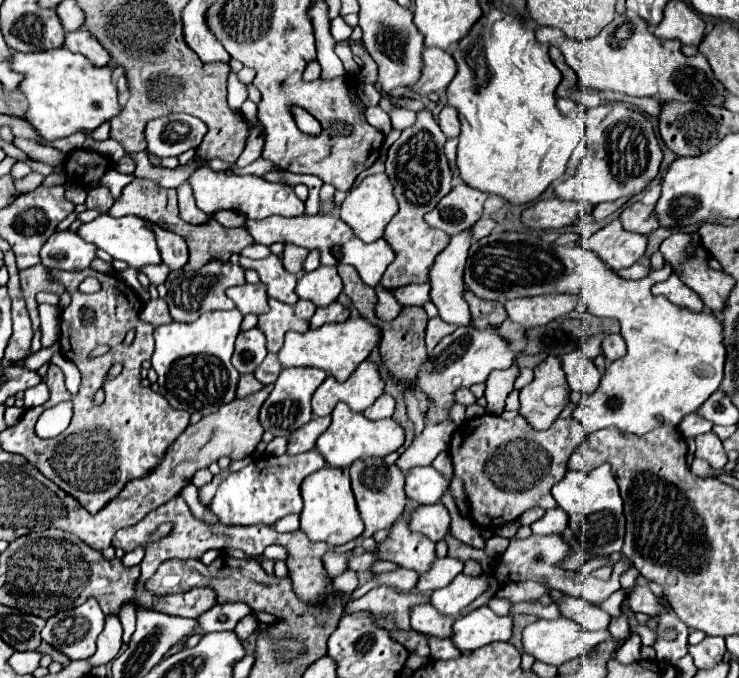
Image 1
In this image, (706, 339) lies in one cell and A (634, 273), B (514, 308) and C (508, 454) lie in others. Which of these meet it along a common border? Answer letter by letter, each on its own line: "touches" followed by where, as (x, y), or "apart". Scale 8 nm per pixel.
A: touches (631, 279)
B: touches (545, 294)
C: touches (581, 424)

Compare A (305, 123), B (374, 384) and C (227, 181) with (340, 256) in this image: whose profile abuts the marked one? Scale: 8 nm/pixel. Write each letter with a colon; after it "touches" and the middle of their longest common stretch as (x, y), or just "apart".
A: apart
B: apart
C: touches (275, 214)

